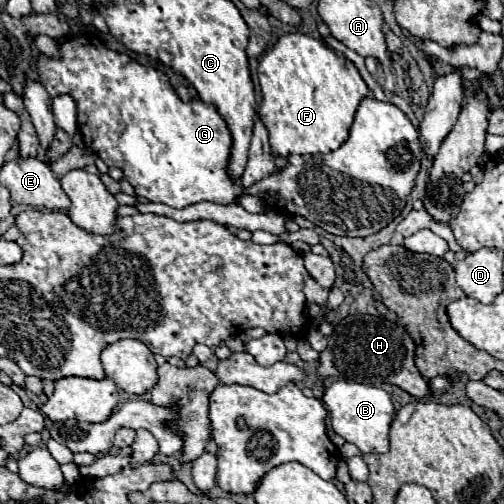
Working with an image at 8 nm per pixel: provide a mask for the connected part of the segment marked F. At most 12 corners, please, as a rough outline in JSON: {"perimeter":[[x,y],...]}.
{"perimeter":[[288,33],[260,59],[258,117],[280,157],[338,149],[368,87]]}

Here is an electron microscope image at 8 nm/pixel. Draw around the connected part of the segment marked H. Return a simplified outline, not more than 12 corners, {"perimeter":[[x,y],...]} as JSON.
{"perimeter":[[348,315],[318,377],[392,383],[424,399],[414,341],[384,317]]}

